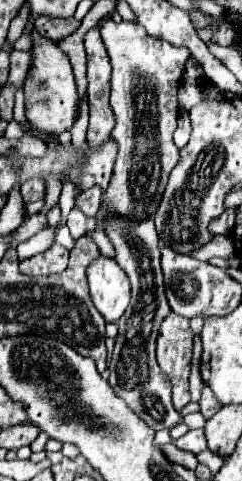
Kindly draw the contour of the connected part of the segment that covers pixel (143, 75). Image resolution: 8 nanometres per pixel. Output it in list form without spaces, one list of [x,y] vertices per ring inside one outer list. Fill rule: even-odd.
[[[104,22],[102,42],[112,62],[112,96],[110,106],[116,116],[112,138],[118,142],[118,158],[114,176],[106,190],[102,216],[96,216],[102,228],[104,214],[120,214],[128,218],[148,218],[156,212],[170,170],[178,162],[178,148],[172,140],[178,120],[178,88],[182,84],[184,64],[190,58],[188,48],[176,48],[166,40],[150,36],[138,22],[120,24]]]

